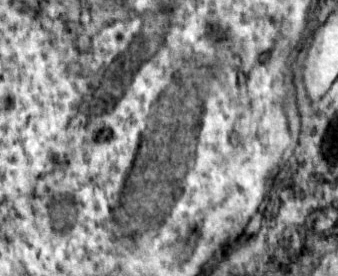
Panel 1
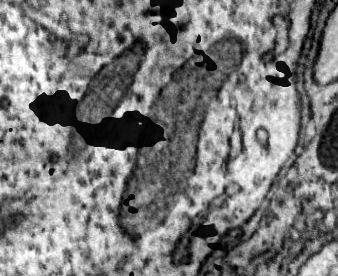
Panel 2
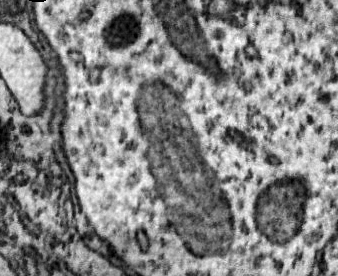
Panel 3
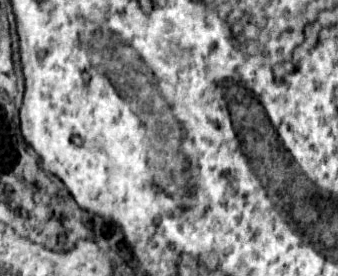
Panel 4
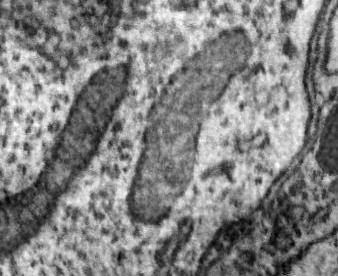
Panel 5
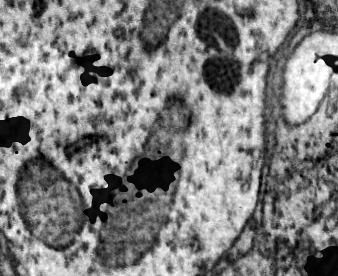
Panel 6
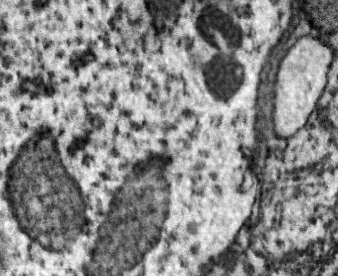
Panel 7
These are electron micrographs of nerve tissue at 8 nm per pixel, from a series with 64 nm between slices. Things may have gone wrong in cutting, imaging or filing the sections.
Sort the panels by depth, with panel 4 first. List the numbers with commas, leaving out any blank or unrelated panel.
4, 5, 2, 1, 3, 6, 7

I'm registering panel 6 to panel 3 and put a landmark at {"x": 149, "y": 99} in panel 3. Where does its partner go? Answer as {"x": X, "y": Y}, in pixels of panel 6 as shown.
{"x": 188, "y": 99}

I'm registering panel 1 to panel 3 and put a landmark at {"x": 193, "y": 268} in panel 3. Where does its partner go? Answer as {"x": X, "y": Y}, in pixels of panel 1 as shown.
{"x": 144, "y": 268}

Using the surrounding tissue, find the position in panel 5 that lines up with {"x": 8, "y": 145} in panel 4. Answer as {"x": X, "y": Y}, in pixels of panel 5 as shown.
{"x": 329, "y": 145}

